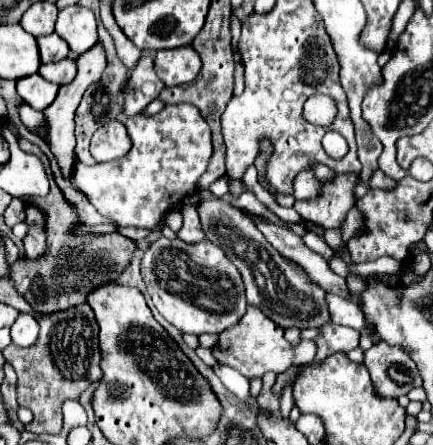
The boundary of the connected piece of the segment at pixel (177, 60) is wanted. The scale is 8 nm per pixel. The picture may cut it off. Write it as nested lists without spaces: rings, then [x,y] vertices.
[[[191,45],[157,51],[157,75],[167,87],[191,83],[199,71],[201,59]]]

